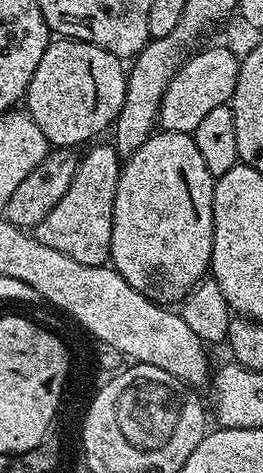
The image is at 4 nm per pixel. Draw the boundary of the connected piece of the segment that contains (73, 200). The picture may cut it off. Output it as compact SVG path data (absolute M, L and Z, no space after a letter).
M97 143L97 148L89 147L84 160L79 161L74 178L62 194L62 202L42 218L42 222L34 229L34 235L42 246L50 246L50 250L58 250L74 262L82 262L86 266L105 267L109 263L112 251L112 219L114 218L114 196L118 186L118 178L122 167L122 158L116 153L111 143Z

